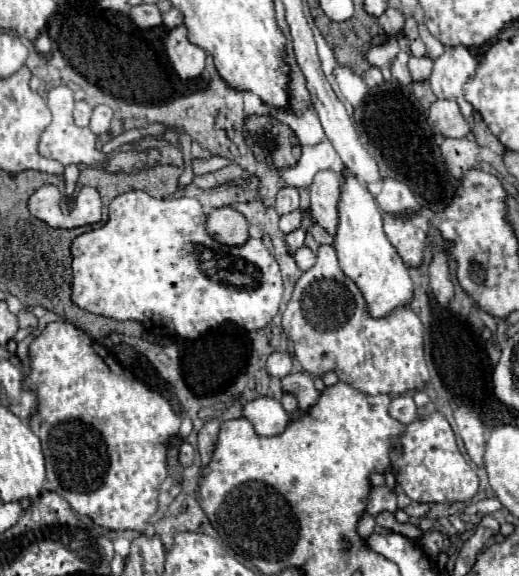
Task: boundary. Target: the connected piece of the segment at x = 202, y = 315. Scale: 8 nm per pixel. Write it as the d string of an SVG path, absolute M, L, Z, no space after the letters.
M144 191L118 195L108 207L106 225L82 233L72 243L72 301L94 315L140 321L154 333L180 335L184 339L196 339L224 321L234 321L246 331L264 329L278 313L282 301L282 277L276 259L258 237L250 237L240 247L214 241L204 229L204 219L198 199L154 199Z

